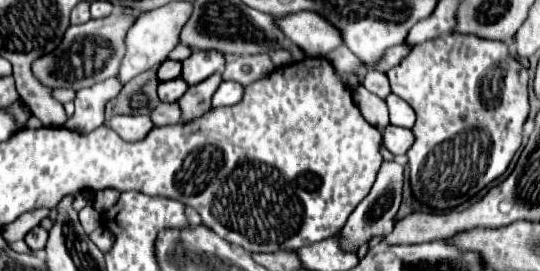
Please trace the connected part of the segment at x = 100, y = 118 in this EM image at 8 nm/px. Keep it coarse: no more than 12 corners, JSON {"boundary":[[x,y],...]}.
{"boundary":[[116,77],[76,93],[62,125],[88,135],[104,123],[104,105],[122,89]]}

